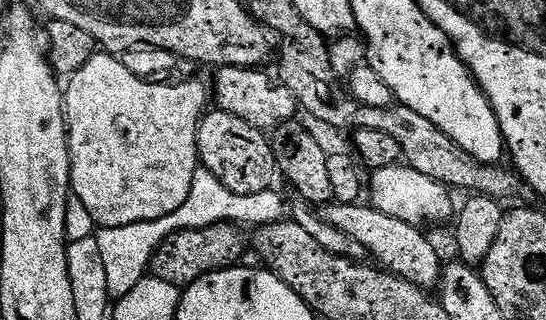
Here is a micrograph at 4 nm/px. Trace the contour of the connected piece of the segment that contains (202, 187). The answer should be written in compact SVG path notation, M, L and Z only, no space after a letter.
M197 166L194 183L186 202L178 210L162 219L139 221L126 227L106 228L101 226L95 232L98 251L102 256L102 267L106 272L107 293L111 300L126 298L147 274L153 255L159 245L178 230L205 229L210 225L232 217L236 208L242 205L242 198L232 193L208 168Z

